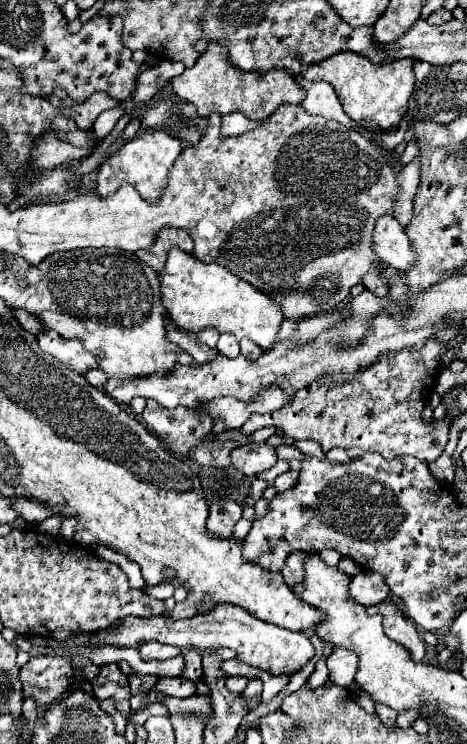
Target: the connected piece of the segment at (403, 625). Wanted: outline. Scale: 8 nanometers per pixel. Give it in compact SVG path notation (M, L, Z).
M380 603L374 607L368 607L368 613L380 613L384 633L392 641L406 647L408 653L412 653L410 657L414 657L414 661L422 661L422 657L426 655L426 645L416 629L416 625L408 617L404 617L402 611L394 603Z

